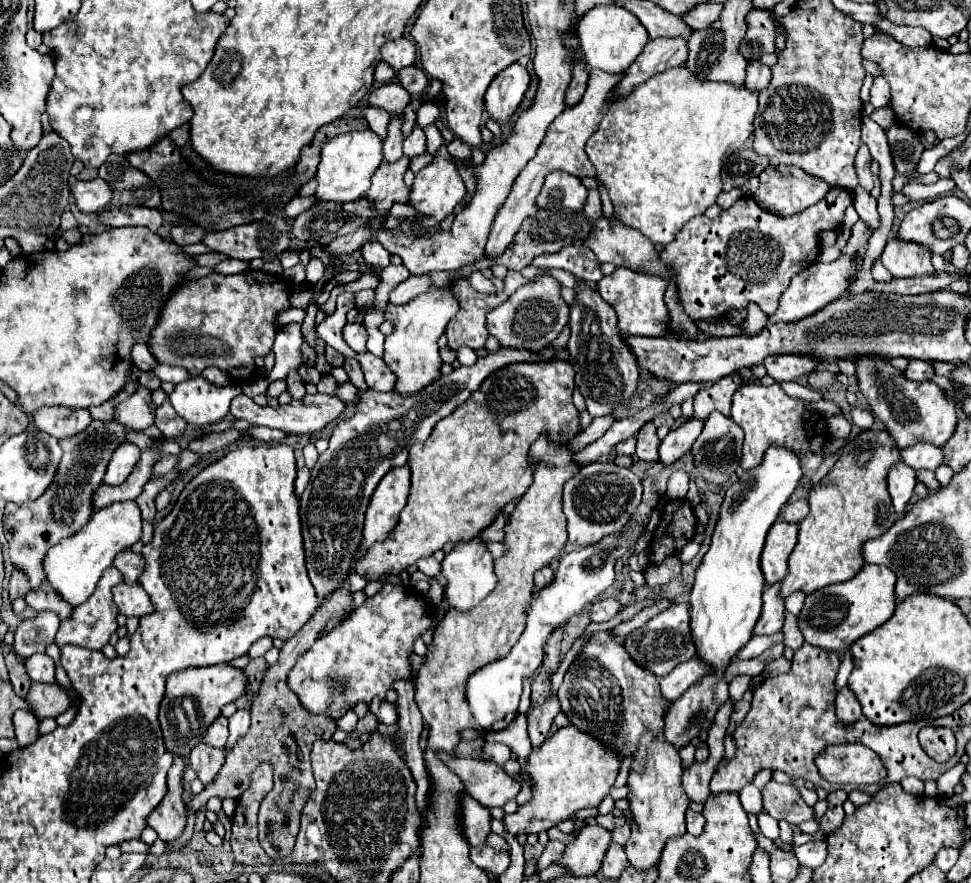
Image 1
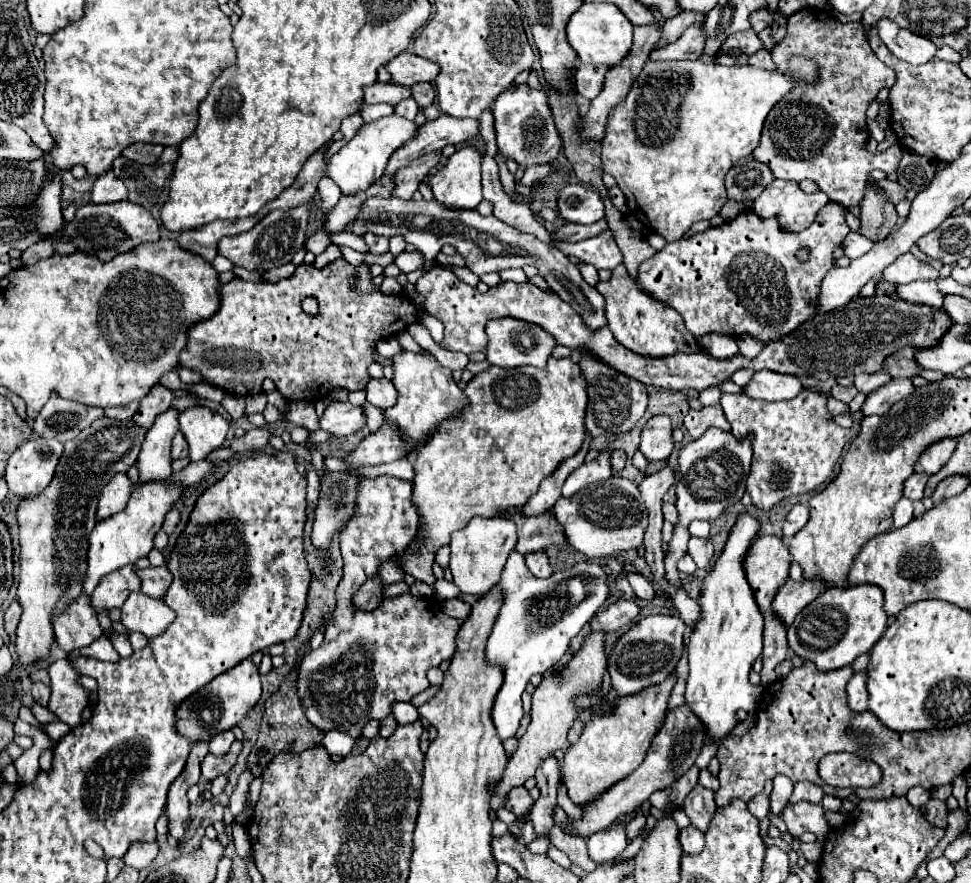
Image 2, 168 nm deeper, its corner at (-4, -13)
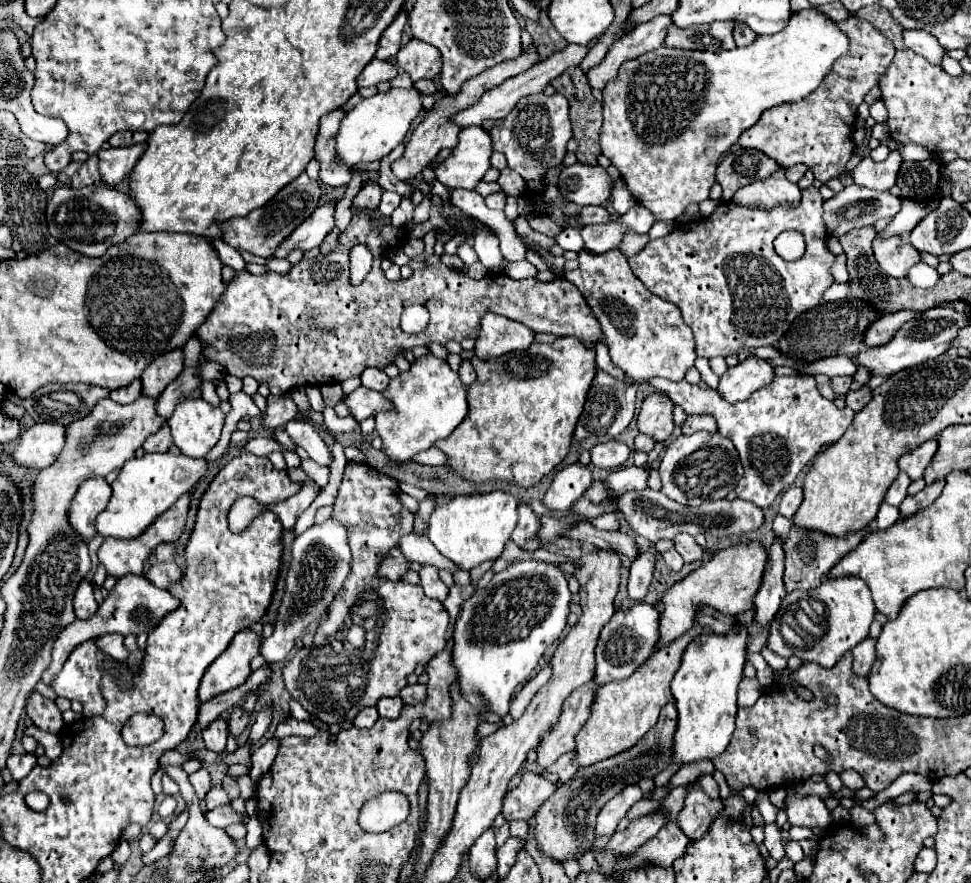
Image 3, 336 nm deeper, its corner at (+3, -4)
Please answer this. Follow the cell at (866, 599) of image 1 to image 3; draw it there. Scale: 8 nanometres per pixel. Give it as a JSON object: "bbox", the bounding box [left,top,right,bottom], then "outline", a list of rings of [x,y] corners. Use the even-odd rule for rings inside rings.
{"bbox":[766,576,876,668],"outline":[[[854,576],[826,578],[810,592],[794,590],[786,594],[782,606],[768,628],[766,646],[784,658],[798,656],[804,662],[816,662],[824,668],[834,668],[844,652],[852,650],[870,632],[876,608],[870,600],[870,590]]]}

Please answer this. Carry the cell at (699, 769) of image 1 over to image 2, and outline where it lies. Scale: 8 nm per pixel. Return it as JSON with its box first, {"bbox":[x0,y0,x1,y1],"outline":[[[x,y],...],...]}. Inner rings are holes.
{"bbox":[683,785,715,831],"outline":[[[697,785],[683,803],[683,811],[691,819],[691,825],[695,825],[701,831],[707,831],[707,825],[715,813],[715,801],[713,801],[713,791]]]}

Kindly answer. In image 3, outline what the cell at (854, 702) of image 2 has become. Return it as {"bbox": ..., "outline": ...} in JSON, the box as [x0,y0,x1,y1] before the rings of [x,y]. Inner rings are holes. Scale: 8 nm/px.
{"bbox":[852,636,876,676],"outline":[[[868,636],[852,650],[852,654],[854,654],[854,670],[860,672],[860,676],[866,676],[876,660],[876,640]]]}

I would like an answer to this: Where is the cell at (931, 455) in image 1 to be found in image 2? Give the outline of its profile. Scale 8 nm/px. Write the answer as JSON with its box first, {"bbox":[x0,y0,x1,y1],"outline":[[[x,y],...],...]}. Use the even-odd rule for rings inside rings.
{"bbox":[905,473,929,501],"outline":[[[913,473],[913,475],[905,481],[905,497],[909,497],[911,501],[921,499],[927,481],[929,481],[929,475],[927,475],[927,473]]]}

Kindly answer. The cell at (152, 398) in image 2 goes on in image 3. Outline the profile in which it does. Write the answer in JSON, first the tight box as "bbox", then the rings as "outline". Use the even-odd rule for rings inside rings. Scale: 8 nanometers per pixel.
{"bbox":[142,348,184,398],"outline":[[[174,348],[164,356],[158,356],[158,360],[154,360],[142,374],[142,386],[144,386],[142,392],[146,396],[158,398],[164,392],[164,388],[174,380],[174,376],[182,372],[182,368],[184,368],[182,348]]]}

